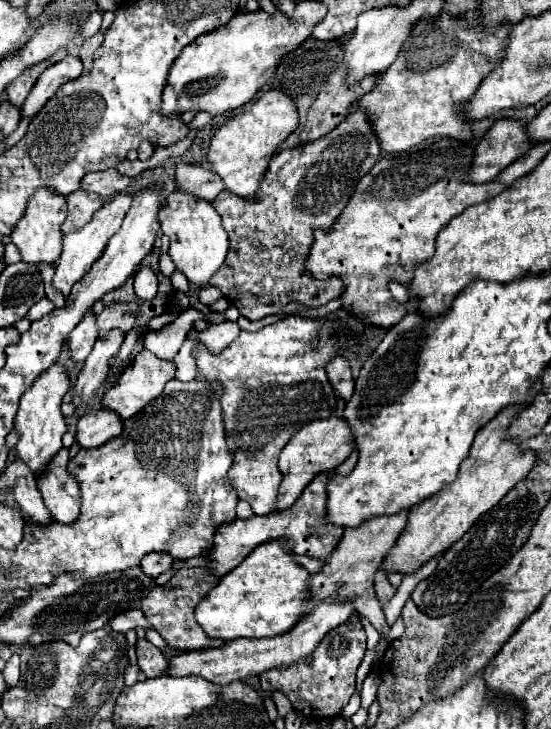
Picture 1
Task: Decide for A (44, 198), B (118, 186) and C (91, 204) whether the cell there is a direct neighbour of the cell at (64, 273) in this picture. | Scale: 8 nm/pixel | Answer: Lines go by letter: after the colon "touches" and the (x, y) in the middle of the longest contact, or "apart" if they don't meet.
A: touches (61, 247)
B: touches (115, 195)
C: touches (86, 223)

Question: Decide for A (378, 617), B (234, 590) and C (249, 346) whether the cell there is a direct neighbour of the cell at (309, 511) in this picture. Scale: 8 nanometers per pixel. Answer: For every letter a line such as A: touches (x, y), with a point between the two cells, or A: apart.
A: touches (336, 545)
B: touches (259, 545)
C: touches (264, 515)

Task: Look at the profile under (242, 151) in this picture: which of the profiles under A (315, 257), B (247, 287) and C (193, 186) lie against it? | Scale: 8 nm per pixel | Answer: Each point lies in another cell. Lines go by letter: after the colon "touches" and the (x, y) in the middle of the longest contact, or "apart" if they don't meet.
A: apart
B: touches (260, 182)
C: touches (218, 175)

